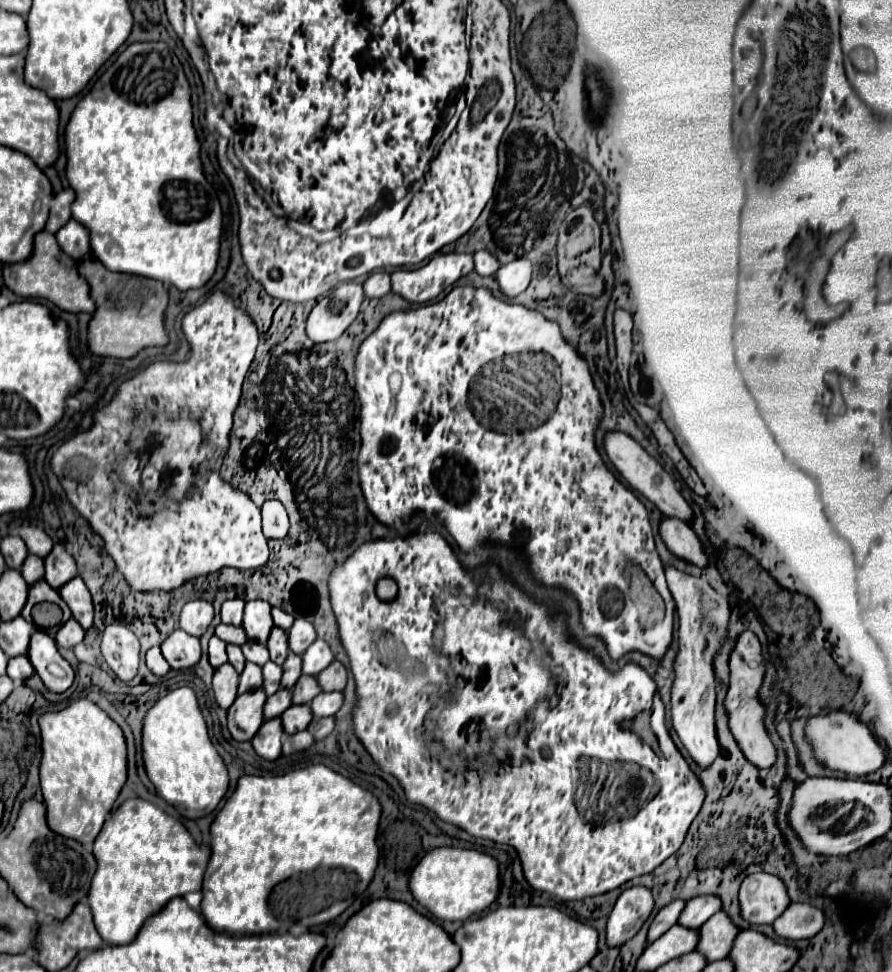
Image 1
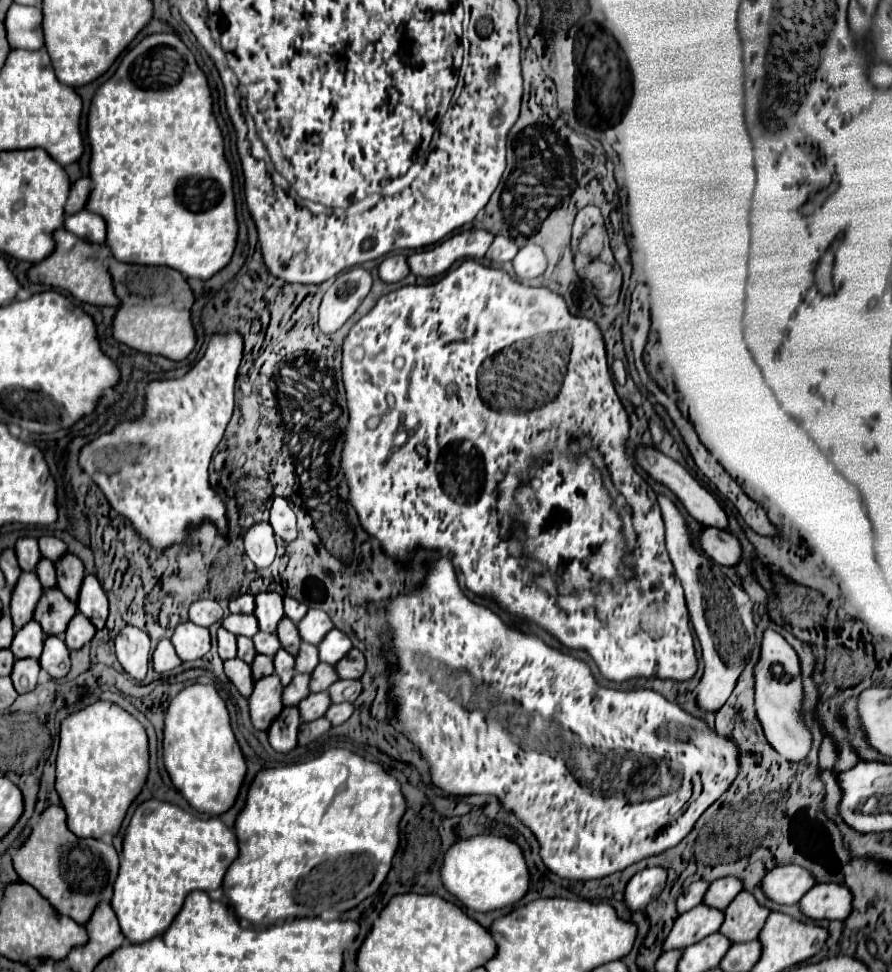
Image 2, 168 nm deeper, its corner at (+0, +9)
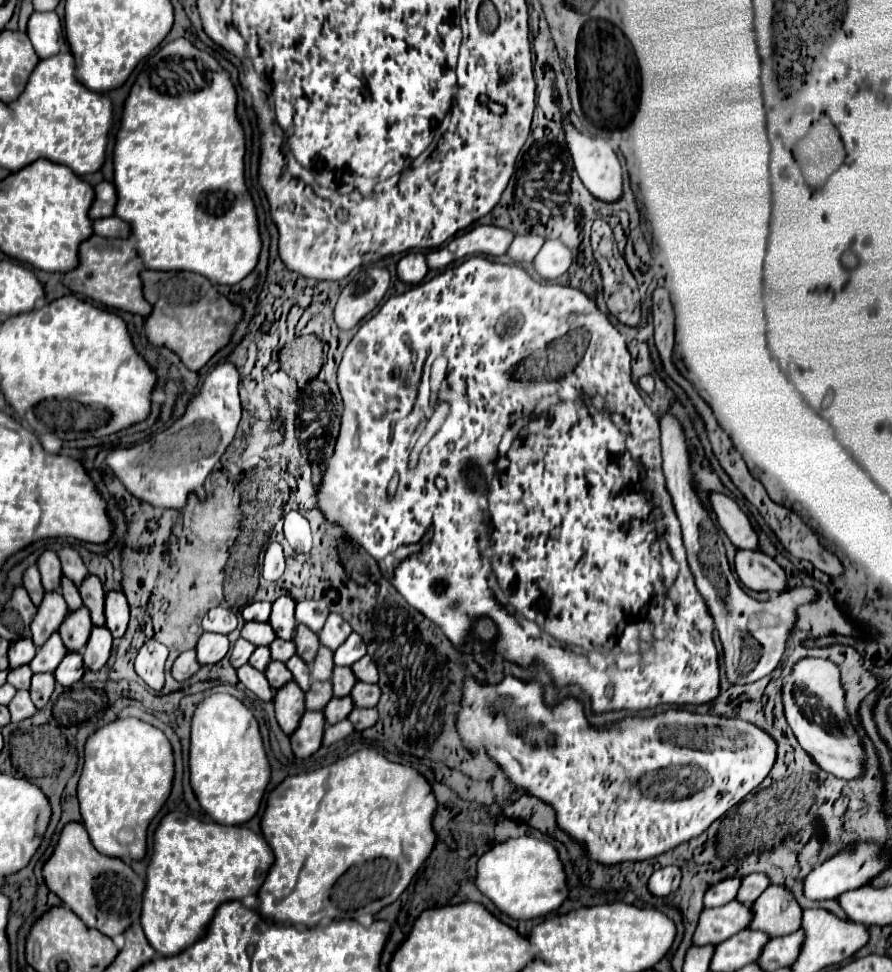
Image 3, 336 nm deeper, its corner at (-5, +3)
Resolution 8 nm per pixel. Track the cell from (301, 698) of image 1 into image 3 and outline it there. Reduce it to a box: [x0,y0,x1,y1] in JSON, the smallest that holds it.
[332,667,356,697]

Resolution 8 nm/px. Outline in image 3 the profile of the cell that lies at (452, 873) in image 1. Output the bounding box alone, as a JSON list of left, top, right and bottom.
[476,837,570,919]

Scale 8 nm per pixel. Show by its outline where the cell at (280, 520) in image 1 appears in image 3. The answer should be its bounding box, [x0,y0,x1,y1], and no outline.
[284,511,312,553]

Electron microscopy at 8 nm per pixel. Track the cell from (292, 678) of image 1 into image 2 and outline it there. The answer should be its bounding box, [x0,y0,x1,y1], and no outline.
[295,643,319,673]

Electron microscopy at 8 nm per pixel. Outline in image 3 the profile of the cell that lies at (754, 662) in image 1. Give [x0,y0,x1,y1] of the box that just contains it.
[784,659,864,781]

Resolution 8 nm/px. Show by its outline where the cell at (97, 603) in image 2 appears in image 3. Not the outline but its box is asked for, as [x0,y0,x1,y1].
[106,591,130,639]

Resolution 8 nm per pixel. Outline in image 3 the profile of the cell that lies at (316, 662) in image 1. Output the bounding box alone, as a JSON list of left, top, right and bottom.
[334,633,366,665]

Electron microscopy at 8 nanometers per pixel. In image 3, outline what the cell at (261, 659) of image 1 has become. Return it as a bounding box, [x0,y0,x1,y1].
[270,639,296,663]

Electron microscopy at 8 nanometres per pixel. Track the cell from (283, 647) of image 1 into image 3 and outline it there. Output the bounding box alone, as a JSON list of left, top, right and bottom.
[294,625,320,665]

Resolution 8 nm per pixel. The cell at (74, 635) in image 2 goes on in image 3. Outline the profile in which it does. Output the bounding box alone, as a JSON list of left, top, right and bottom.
[82,627,112,671]

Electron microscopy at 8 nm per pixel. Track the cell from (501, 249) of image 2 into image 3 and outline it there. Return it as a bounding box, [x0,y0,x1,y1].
[508,233,544,263]

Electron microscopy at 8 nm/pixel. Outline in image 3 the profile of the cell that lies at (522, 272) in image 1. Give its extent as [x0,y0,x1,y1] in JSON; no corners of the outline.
[534,239,572,279]

